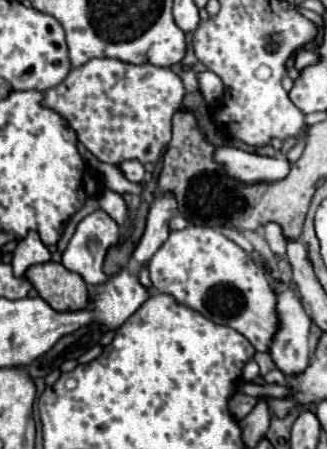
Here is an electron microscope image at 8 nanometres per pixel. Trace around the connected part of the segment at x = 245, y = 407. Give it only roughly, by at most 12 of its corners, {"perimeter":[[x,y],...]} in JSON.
{"perimeter":[[234,393],[230,411],[236,419],[246,417],[260,397]]}

